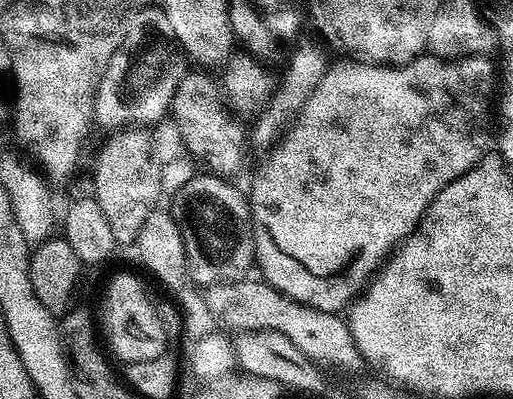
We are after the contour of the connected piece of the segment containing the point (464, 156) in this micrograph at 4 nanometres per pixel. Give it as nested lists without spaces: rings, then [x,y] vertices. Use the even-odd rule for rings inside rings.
[[[422,55],[414,61],[410,61],[408,65],[374,65],[372,63],[353,63],[357,65],[337,65],[329,67],[325,72],[325,77],[315,87],[315,91],[307,99],[306,105],[303,107],[298,119],[283,140],[281,140],[272,153],[265,166],[261,169],[261,175],[254,181],[253,190],[248,190],[247,200],[249,203],[249,211],[253,219],[253,255],[255,258],[256,268],[261,268],[260,276],[263,278],[264,284],[269,285],[272,289],[277,289],[285,297],[290,297],[293,301],[298,301],[300,305],[309,305],[312,309],[318,309],[324,313],[342,312],[341,308],[345,304],[348,306],[366,288],[367,282],[374,276],[375,270],[390,256],[391,250],[398,243],[405,240],[410,233],[416,229],[418,223],[429,209],[429,204],[435,199],[435,195],[439,195],[439,191],[443,191],[443,187],[447,187],[455,179],[459,179],[459,175],[463,175],[467,171],[471,171],[471,167],[475,167],[475,163],[479,163],[481,158],[486,156],[489,145],[489,96],[495,93],[495,65],[488,56],[467,56],[461,60],[445,60],[439,56]]]

